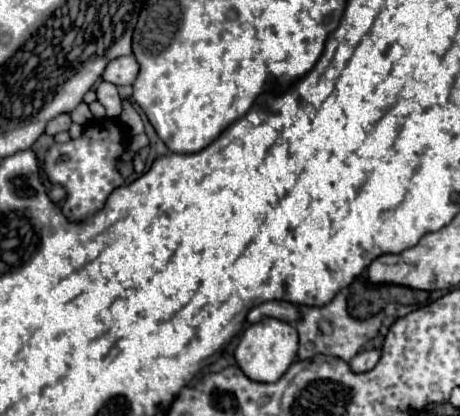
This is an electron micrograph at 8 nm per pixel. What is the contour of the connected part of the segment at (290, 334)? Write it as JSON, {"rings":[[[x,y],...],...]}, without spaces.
{"rings":[[[262,318],[260,322],[250,324],[246,328],[234,352],[234,358],[248,378],[256,382],[276,382],[296,360],[296,352],[298,352],[298,332],[294,324],[282,322],[278,318]]]}

